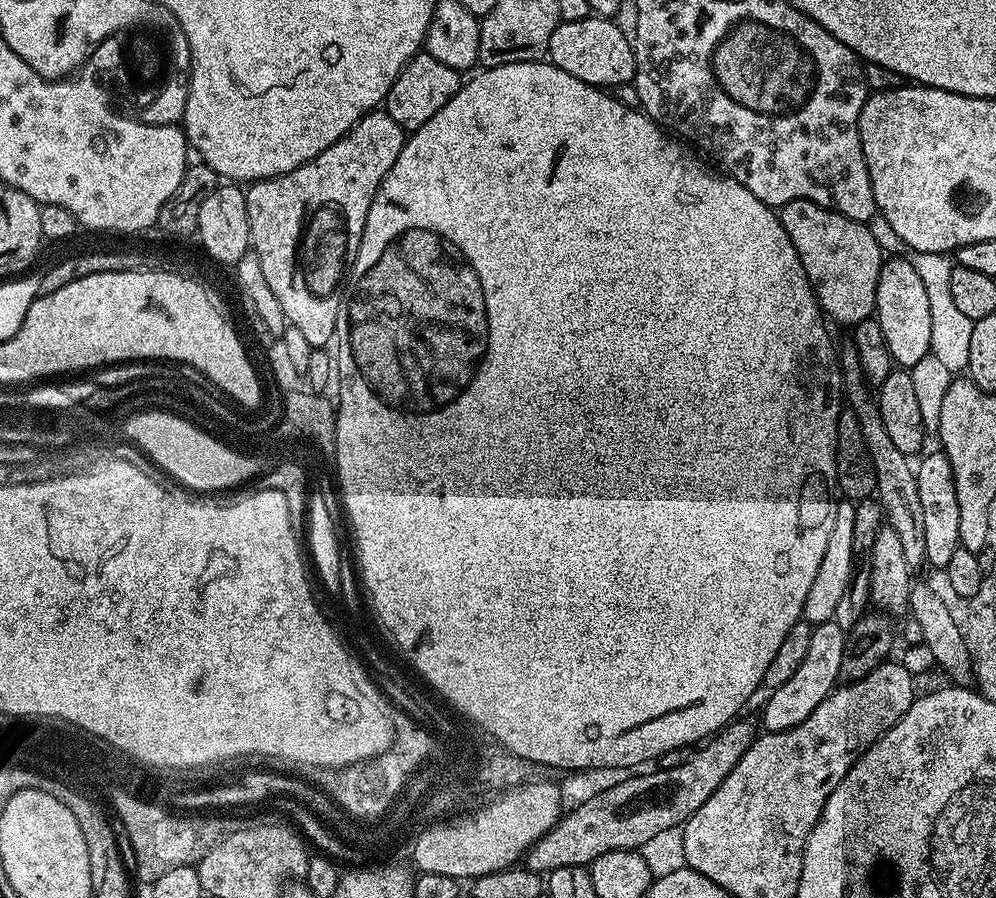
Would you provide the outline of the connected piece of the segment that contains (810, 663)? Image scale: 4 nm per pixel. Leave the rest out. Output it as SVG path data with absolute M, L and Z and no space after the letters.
M835 620L815 625L810 634L810 647L806 658L798 665L798 671L782 686L771 689L768 701L764 704L764 732L785 732L796 728L831 694L841 679L842 658L844 657L844 638L846 629L838 626Z

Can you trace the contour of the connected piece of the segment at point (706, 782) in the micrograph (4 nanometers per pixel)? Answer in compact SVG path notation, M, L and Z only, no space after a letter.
M744 719L733 720L707 742L701 743L682 766L670 770L659 768L654 774L626 778L626 782L602 790L602 794L590 798L590 802L582 802L582 806L573 812L564 812L560 821L528 849L526 866L531 872L541 874L571 864L588 866L602 854L614 850L640 850L654 834L683 826L698 806L722 786L726 774L738 766L742 754L746 754L756 741L757 729L752 729L751 722Z

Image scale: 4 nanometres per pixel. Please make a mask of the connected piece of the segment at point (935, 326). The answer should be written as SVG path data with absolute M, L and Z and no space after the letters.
M917 252L911 257L914 271L922 277L922 287L930 302L930 346L931 356L938 358L953 374L960 374L970 362L970 334L973 320L961 314L950 291L950 274L954 267L951 255L942 252Z

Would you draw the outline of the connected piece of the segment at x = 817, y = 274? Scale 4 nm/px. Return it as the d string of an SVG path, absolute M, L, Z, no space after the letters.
M809 200L786 202L779 208L778 215L790 242L794 242L794 250L798 250L802 270L806 270L812 293L825 317L832 319L833 316L847 326L873 319L878 274L886 259L875 231L867 223L851 220Z

